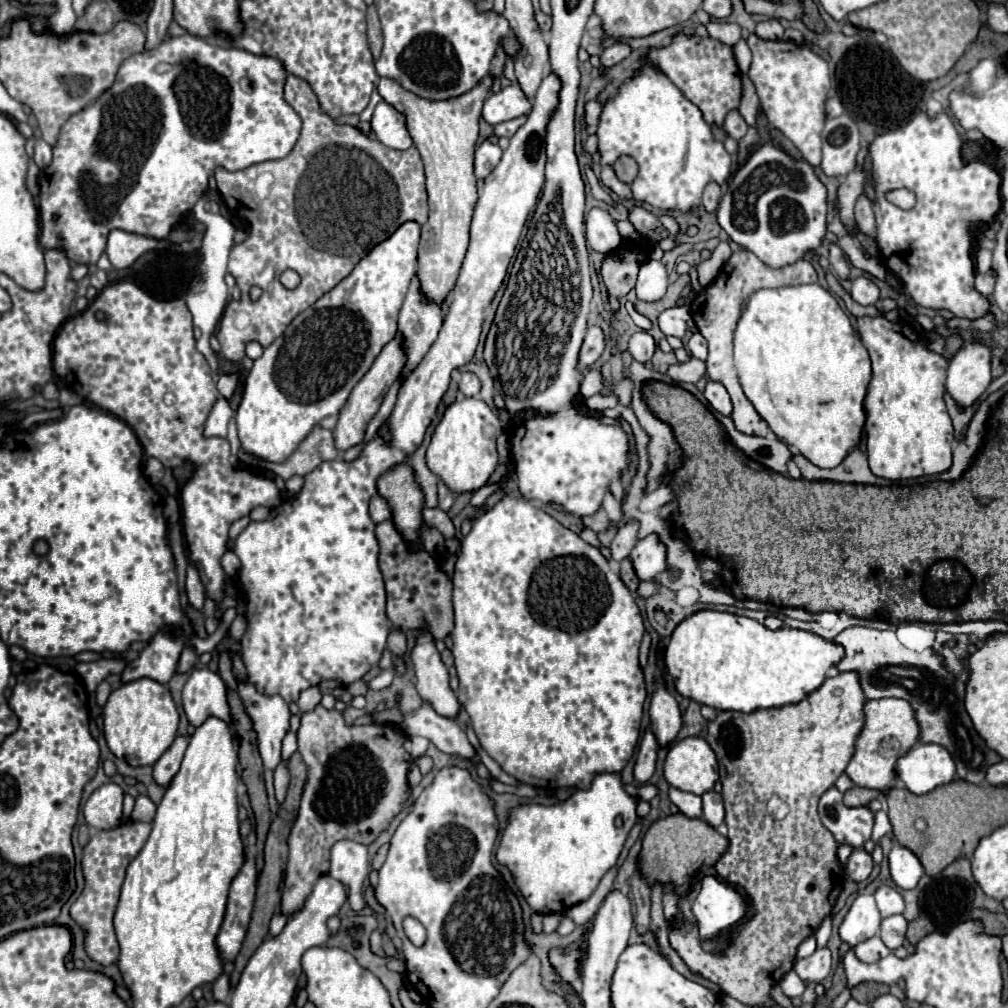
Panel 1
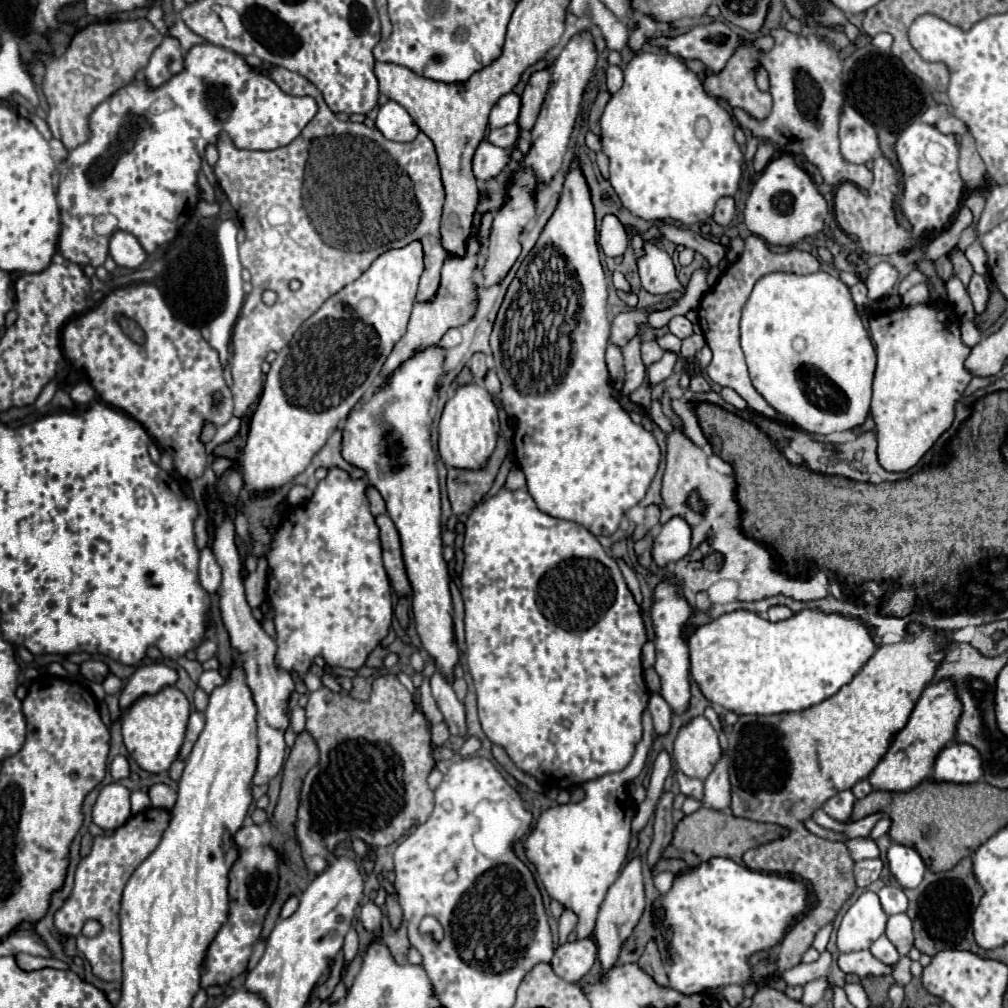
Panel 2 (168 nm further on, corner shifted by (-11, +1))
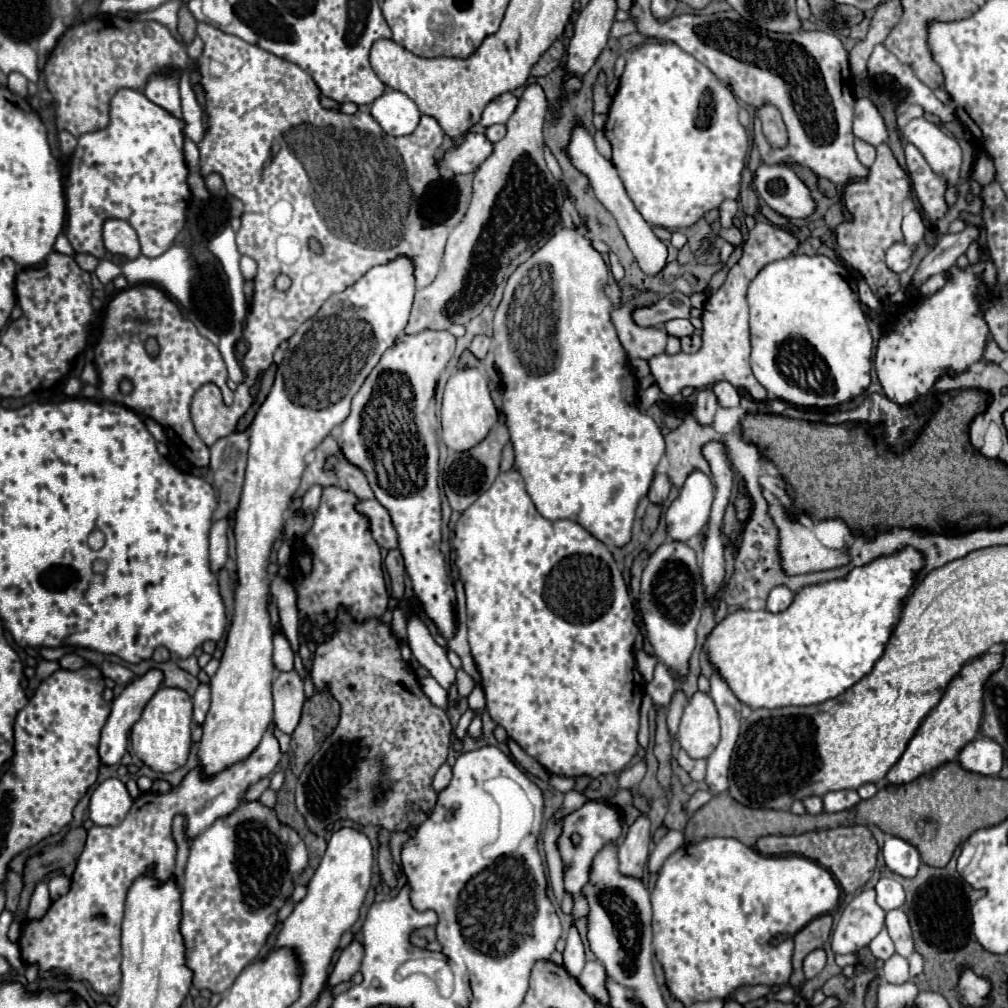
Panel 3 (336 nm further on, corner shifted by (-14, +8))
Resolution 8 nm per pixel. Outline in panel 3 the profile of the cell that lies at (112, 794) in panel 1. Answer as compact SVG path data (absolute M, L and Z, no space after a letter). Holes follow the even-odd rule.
M107 778L91 794L89 818L95 826L117 826L127 816L131 804L133 798L125 784L119 778Z

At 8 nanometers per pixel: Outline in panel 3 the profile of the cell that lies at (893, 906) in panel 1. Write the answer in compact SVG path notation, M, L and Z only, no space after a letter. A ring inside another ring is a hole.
M881 878L877 882L877 886L875 886L875 892L877 892L877 904L885 912L893 910L893 908L899 908L905 902L905 890L903 890L903 886L897 880Z

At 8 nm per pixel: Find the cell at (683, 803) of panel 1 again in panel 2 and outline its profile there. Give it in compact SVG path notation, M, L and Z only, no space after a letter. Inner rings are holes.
M676 773L678 785L680 785L680 793L686 797L692 797L696 801L704 799L704 783L700 779L688 779L684 773Z

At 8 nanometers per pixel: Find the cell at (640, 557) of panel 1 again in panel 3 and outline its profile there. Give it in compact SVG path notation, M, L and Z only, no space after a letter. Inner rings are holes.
M693 470L679 496L667 508L665 520L671 540L691 540L709 522L709 512L713 504L713 480L701 470Z

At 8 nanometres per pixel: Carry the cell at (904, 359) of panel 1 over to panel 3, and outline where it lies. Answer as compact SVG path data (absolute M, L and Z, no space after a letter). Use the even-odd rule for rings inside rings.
M979 260L977 264L969 264L967 268L953 266L947 270L947 282L941 290L937 290L929 300L921 300L915 308L901 314L901 318L889 328L887 334L881 336L877 346L877 358L875 368L881 382L883 392L897 404L907 404L915 400L919 394L925 394L935 384L935 376L941 376L943 372L955 374L969 368L969 364L975 364L981 360L985 350L985 340L989 334L989 326L981 312L981 300L979 300L979 286L985 284L993 294L999 292L997 284L997 268L991 260Z

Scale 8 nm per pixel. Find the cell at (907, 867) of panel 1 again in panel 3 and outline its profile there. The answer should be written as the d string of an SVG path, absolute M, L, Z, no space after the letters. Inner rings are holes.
M887 836L883 846L883 858L885 858L885 866L891 872L905 878L913 878L921 864L917 848L897 836Z

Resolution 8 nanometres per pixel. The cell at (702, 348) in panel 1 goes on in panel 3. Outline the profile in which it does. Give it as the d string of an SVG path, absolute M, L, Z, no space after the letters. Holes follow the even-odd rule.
M711 388L699 390L695 396L695 410L693 410L693 418L701 424L701 426L709 426L713 422L715 410L717 410L717 400Z

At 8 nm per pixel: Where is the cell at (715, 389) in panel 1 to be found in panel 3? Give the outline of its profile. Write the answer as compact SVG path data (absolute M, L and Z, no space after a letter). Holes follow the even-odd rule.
M717 382L711 390L715 392L719 406L725 406L725 408L739 406L739 394L737 394L737 390L735 390L731 384L727 384L727 382Z

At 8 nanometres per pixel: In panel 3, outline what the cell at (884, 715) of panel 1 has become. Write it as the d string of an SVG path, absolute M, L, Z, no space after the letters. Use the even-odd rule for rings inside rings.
M987 652L979 660L971 660L969 664L963 666L959 676L955 676L955 680L949 684L941 702L921 722L917 734L911 738L911 742L909 742L905 754L901 756L901 760L889 770L887 780L891 784L907 784L907 782L919 778L921 774L927 774L927 772L935 770L937 766L941 766L949 760L955 760L957 754L969 742L975 740L975 736L979 732L981 718L983 718L983 688L985 688L985 682L991 678L991 674L995 674L1001 668L1003 658L1005 658L1003 652Z

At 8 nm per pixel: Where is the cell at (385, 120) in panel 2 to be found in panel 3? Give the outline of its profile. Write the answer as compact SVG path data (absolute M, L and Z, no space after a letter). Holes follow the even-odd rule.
M387 88L371 104L371 116L389 136L407 136L417 128L421 112L407 94Z

